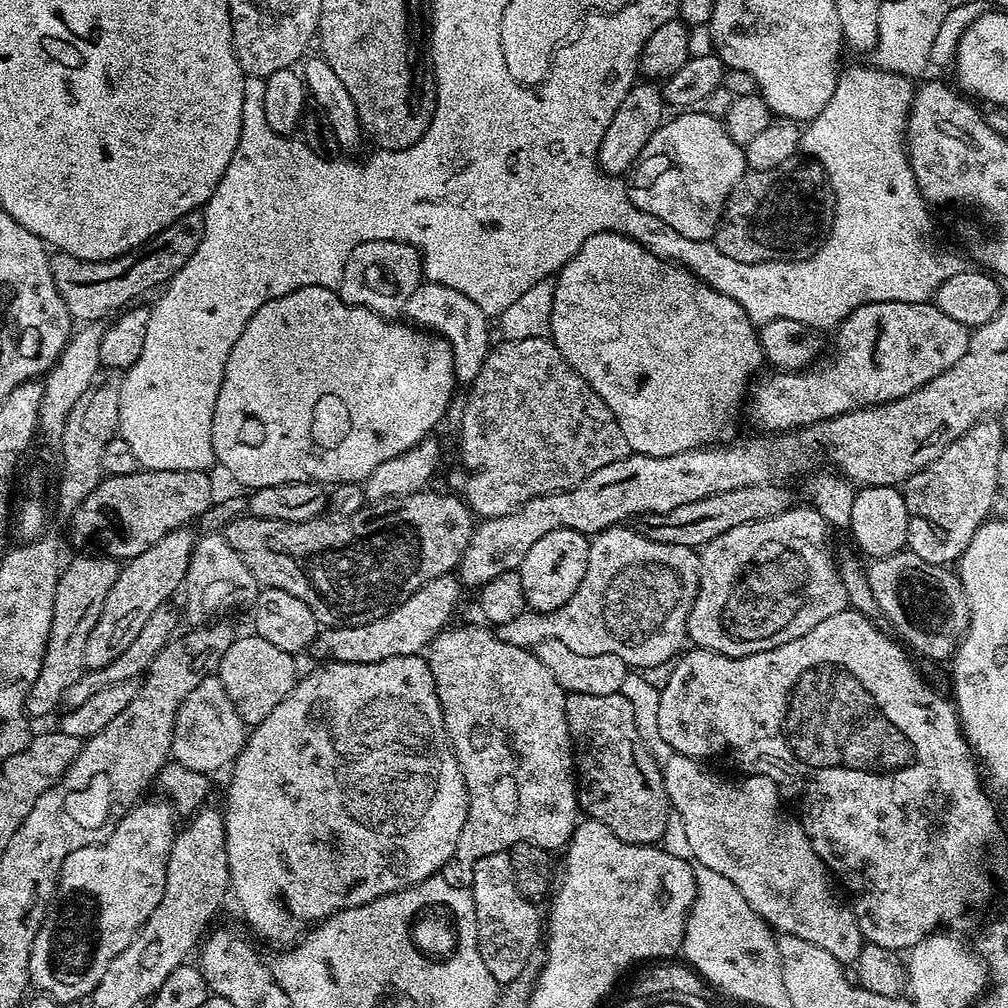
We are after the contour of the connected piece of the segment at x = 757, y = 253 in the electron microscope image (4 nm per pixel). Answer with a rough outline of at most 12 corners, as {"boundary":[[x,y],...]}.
{"boundary":[[824,167],[745,171],[714,243],[734,262],[804,260],[832,229]]}

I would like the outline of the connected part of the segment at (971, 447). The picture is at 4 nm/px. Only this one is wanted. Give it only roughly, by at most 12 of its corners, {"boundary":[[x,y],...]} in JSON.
{"boundary":[[999,419],[904,481],[907,551],[952,566],[998,504]]}

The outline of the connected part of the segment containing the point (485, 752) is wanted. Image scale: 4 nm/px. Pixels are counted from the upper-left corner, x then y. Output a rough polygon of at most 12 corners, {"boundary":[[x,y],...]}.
{"boundary":[[449,627],[426,652],[468,791],[455,854],[516,844],[516,724],[564,720],[535,651]]}

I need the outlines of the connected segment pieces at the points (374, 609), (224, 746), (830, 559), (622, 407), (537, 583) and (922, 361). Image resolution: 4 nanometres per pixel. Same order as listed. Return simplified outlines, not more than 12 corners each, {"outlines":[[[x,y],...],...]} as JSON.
{"outlines":[[[411,492],[222,534],[317,625],[364,624],[459,565],[473,513]],[[219,675],[176,711],[171,759],[195,772],[227,769],[246,721]],[[817,508],[705,544],[687,639],[749,656],[849,607]],[[617,232],[548,327],[633,453],[729,439],[766,364],[734,298]],[[585,533],[542,534],[518,571],[531,611],[570,602],[586,574]],[[870,302],[832,360],[755,381],[783,434],[926,386],[970,330],[932,302]]]}

